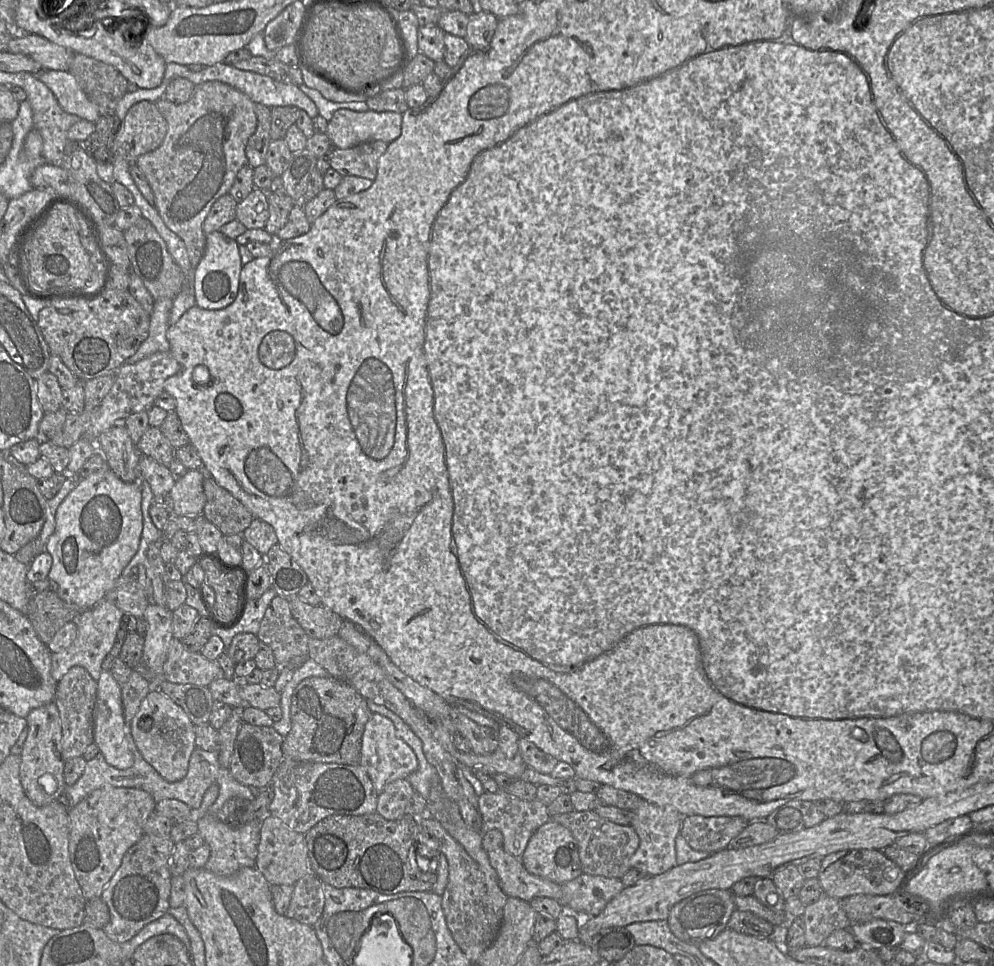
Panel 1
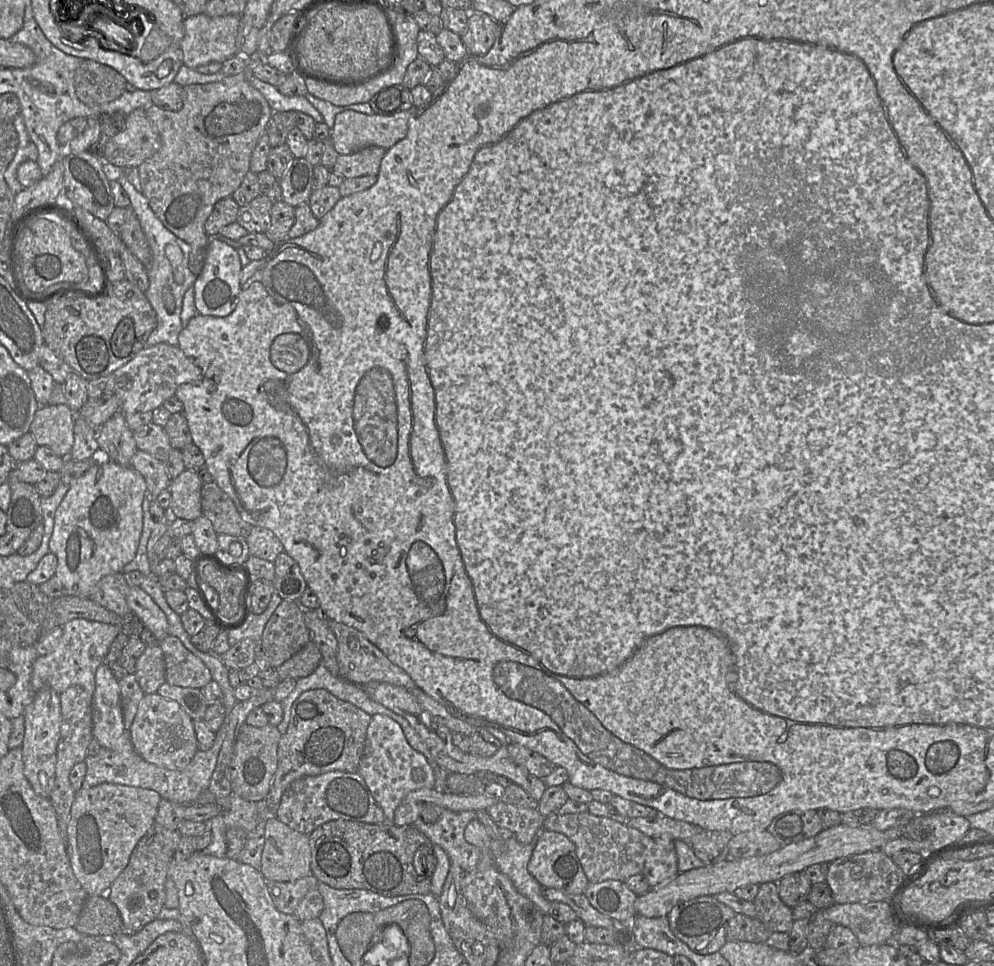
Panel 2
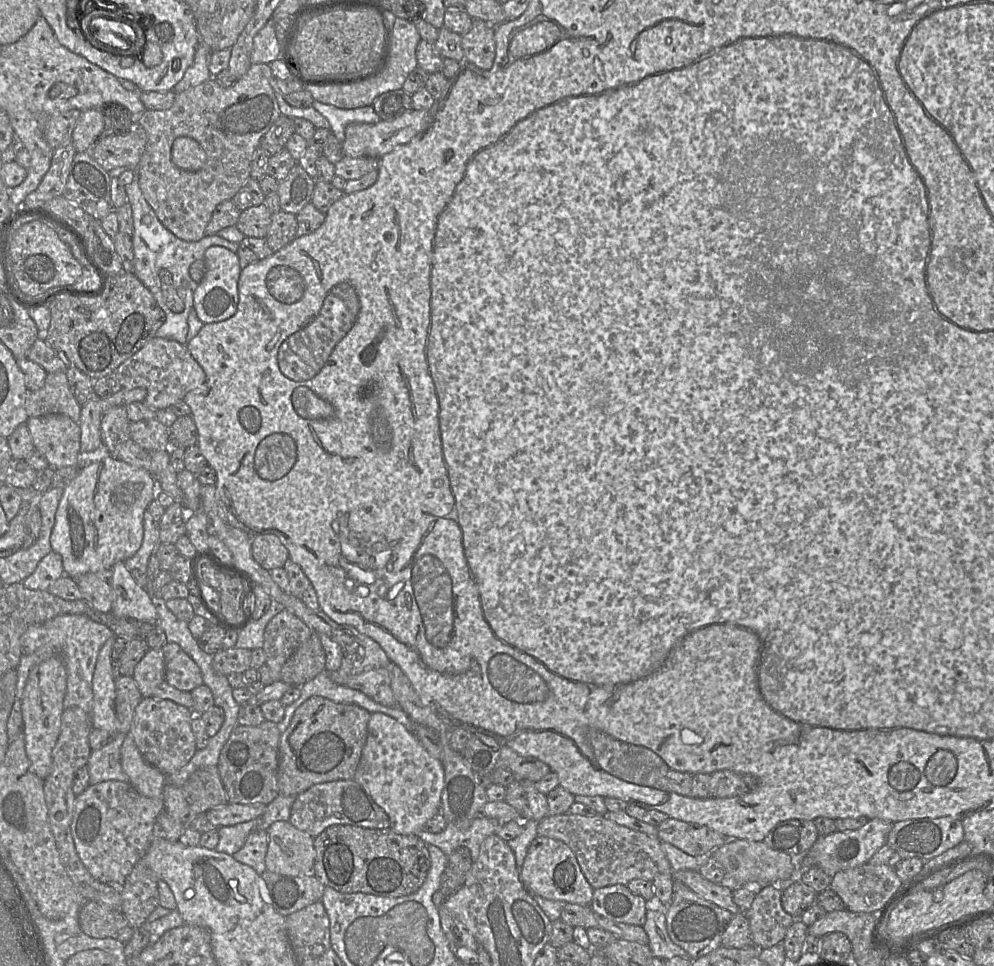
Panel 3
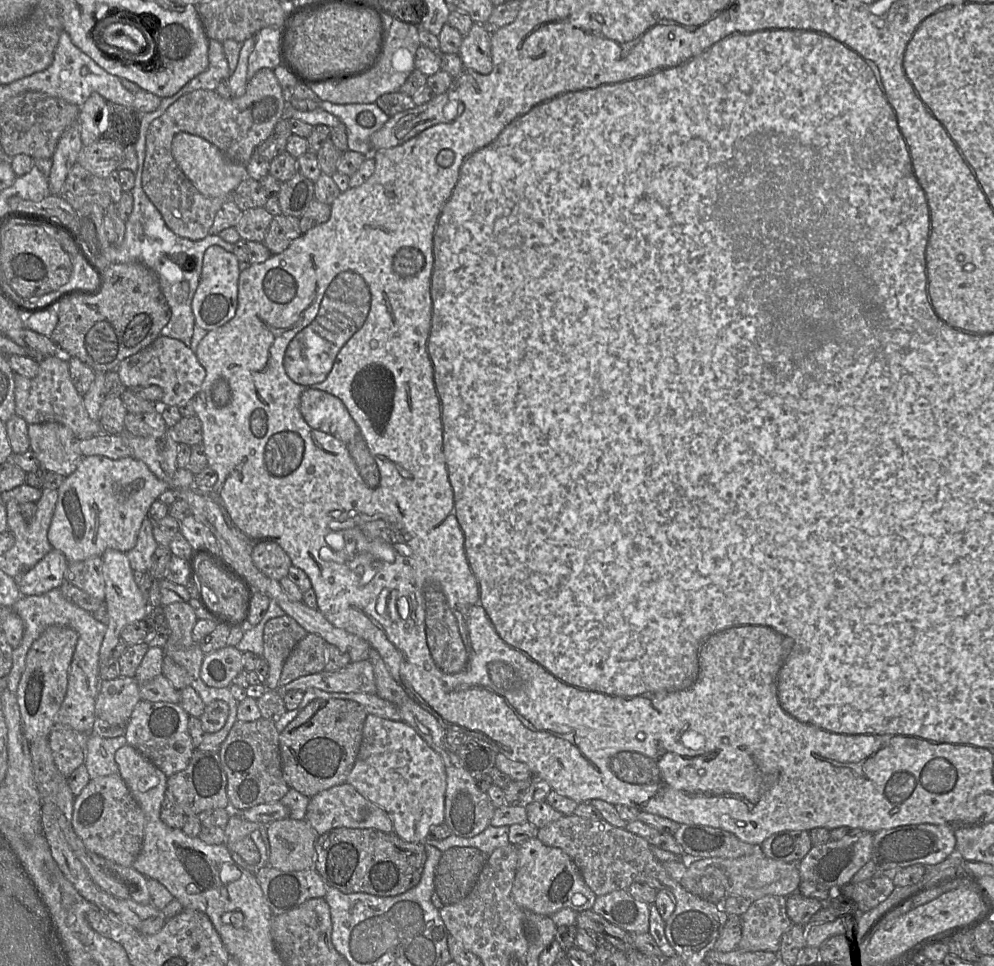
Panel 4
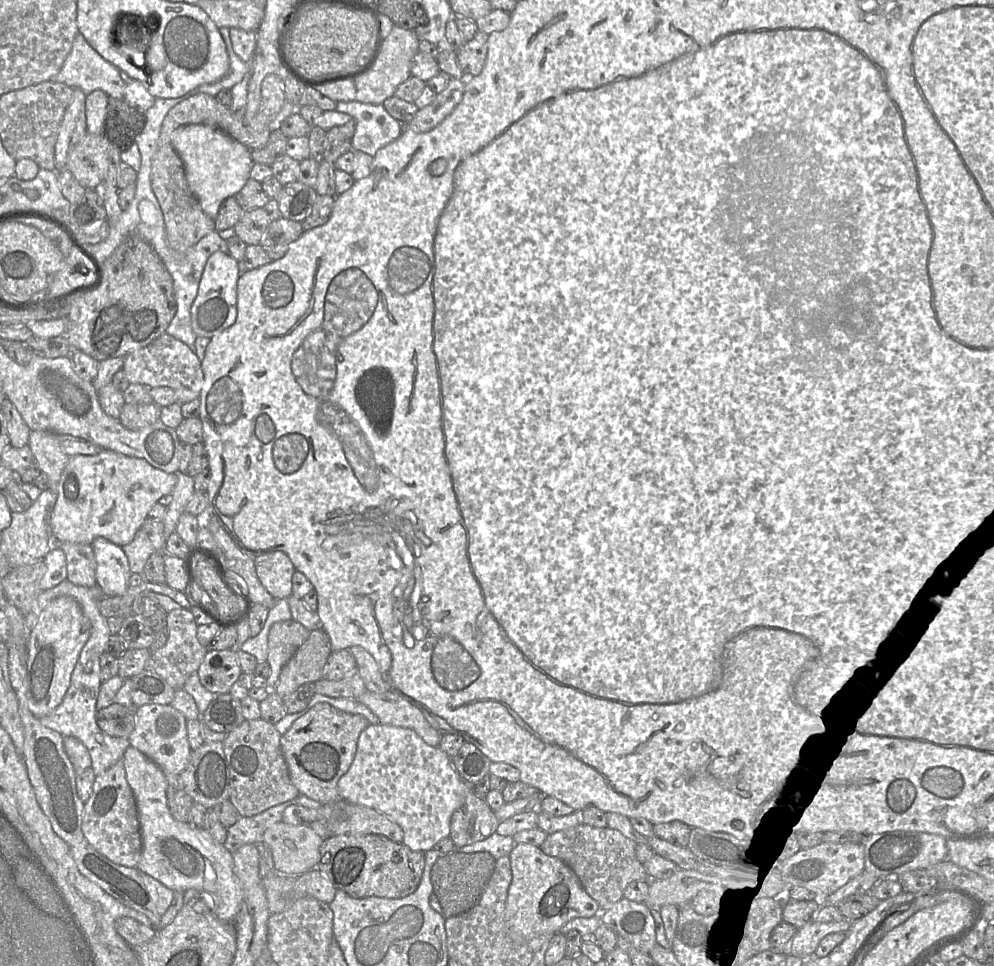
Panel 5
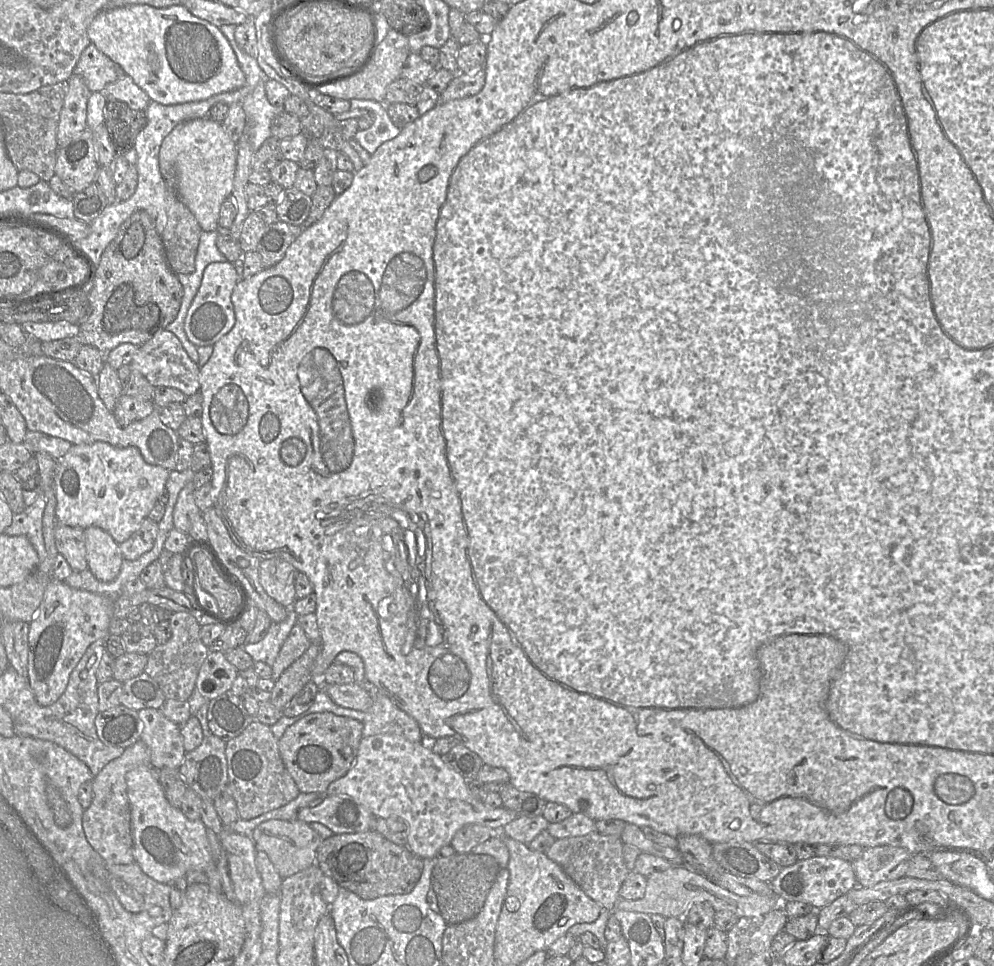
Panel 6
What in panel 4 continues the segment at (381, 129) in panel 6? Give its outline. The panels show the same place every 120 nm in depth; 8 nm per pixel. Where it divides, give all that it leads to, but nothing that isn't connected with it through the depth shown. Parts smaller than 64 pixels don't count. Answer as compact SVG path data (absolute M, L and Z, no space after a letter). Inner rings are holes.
M321 101L319 107L339 118L346 128L348 149L364 156L372 155L370 138L390 118L376 103L339 105Z

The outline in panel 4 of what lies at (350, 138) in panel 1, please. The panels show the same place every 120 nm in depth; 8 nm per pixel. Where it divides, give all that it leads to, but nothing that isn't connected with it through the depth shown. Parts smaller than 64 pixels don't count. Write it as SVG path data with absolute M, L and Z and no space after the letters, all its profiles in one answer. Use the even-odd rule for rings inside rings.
M447 92L414 108L399 112L370 138L373 151L401 145L439 123L453 122L464 111L460 101L450 100Z

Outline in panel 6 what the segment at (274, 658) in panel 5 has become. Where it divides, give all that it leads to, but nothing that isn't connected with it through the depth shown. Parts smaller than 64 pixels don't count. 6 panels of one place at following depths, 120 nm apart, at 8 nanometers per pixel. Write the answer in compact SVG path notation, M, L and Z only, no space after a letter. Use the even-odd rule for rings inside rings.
M296 623L284 641L272 667L271 679L276 682L281 674L311 645L302 626Z

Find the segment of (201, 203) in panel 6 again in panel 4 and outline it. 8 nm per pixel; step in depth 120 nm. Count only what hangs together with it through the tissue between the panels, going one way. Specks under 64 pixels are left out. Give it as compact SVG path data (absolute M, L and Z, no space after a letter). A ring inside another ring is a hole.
M180 132L172 140L172 155L180 169L204 196L230 198L239 184L248 177L246 166L238 165L207 140L190 133Z

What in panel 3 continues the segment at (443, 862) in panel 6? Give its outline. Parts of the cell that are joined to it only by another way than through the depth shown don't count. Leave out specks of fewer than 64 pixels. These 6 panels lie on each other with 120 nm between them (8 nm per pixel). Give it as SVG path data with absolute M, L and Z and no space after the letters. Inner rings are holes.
M458 847L447 856L447 865L441 875L439 890L445 899L464 885L472 864L471 853L466 847Z

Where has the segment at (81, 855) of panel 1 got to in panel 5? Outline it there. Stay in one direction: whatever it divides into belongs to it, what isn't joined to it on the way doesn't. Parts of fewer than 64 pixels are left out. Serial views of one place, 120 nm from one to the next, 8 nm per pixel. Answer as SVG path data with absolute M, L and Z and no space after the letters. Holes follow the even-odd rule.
M122 759L95 777L92 793L84 802L81 825L87 841L109 860L128 867L138 865L142 852L139 814Z

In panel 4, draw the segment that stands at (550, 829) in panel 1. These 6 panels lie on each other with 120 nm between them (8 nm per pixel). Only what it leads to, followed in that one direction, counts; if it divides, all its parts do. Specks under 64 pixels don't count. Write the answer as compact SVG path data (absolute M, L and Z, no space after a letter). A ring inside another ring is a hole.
M537 837L516 846L518 862L511 893L519 907L545 916L551 916L562 908L571 908L576 912L592 909L597 896L563 850L547 846Z

